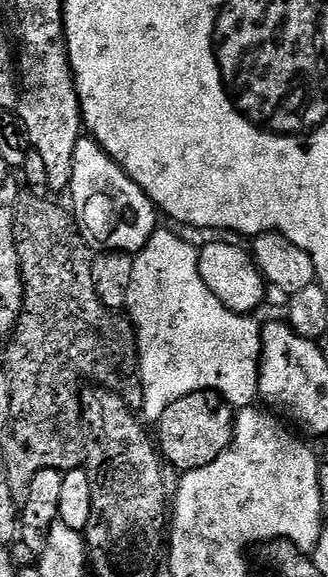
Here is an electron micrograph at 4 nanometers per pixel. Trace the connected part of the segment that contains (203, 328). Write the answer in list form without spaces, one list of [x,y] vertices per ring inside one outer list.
[[[160,229],[155,232],[154,237],[148,242],[146,247],[140,251],[137,256],[133,258],[133,268],[139,275],[134,281],[135,287],[132,296],[131,310],[136,319],[136,333],[135,338],[143,345],[146,354],[145,364],[149,368],[158,367],[156,371],[160,373],[160,381],[166,381],[166,395],[168,397],[178,397],[180,400],[185,400],[192,395],[212,393],[215,390],[216,394],[223,396],[223,398],[235,408],[241,409],[243,407],[251,406],[260,395],[260,382],[261,382],[261,364],[263,356],[263,344],[261,339],[261,326],[252,320],[251,316],[234,310],[229,304],[225,303],[225,300],[213,292],[210,295],[206,295],[206,290],[210,287],[209,280],[205,280],[202,283],[198,283],[198,279],[204,276],[204,271],[194,271],[194,259],[201,256],[201,250],[189,243],[187,247],[182,247],[183,236],[179,234],[172,234],[165,229]]]

